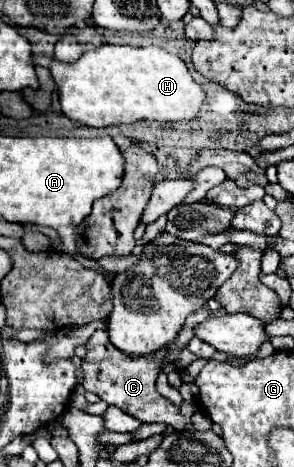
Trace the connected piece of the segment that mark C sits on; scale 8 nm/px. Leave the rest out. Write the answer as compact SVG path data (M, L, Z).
M202 308L194 314L190 314L186 318L186 324L182 326L182 332L178 332L178 338L174 338L174 344L160 348L158 352L154 352L154 356L126 356L126 352L118 352L118 348L114 348L114 344L110 344L106 330L96 330L90 336L90 340L84 344L86 356L82 358L83 387L86 391L100 396L106 404L118 406L122 412L138 418L140 422L162 422L162 424L170 424L178 430L190 430L192 428L190 420L184 418L170 400L166 400L164 396L160 396L156 392L154 380L162 372L160 366L162 366L164 358L174 350L186 348L188 340L194 336L194 326L198 322L204 322L210 316L212 316L210 308Z

